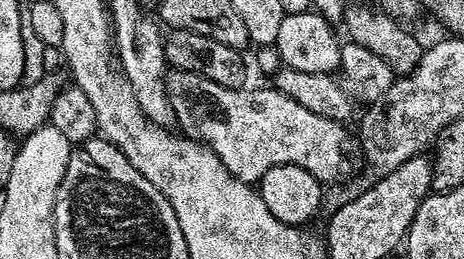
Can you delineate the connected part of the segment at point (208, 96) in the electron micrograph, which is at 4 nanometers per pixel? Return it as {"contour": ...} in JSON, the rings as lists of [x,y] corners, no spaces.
{"contour":[[[174,68],[168,70],[167,88],[176,128],[192,141],[209,146],[235,179],[257,183],[271,167],[280,165],[303,167],[322,183],[354,172],[353,152],[358,152],[359,145],[354,138],[345,137],[346,126],[307,111],[275,88],[232,89],[198,73]]]}

